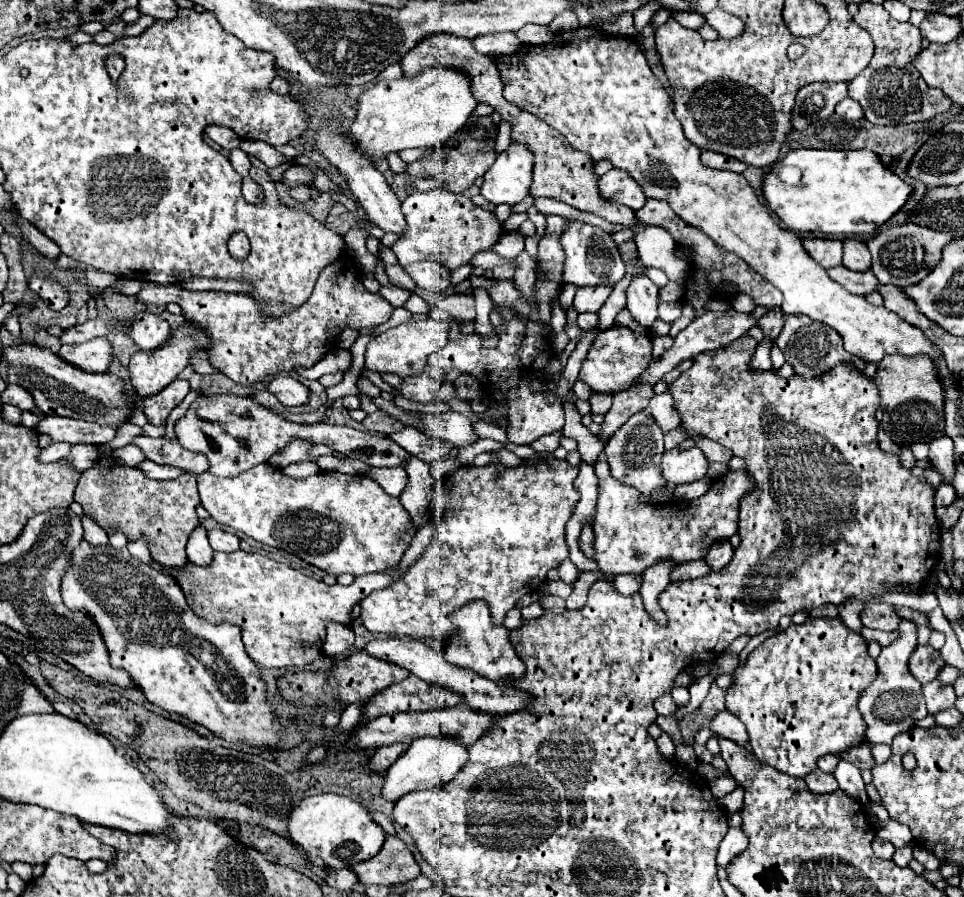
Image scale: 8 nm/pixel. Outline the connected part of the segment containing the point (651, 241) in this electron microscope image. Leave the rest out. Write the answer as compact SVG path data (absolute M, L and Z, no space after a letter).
M648 226L634 234L640 259L648 268L660 268L672 282L682 282L688 272L688 262L674 250L672 236L658 226Z

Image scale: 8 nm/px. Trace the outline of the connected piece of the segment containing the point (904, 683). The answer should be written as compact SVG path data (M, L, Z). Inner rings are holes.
M904 620L898 630L900 630L900 636L890 646L882 648L880 656L876 658L878 676L864 692L860 692L860 698L858 698L858 710L866 722L866 740L868 742L892 744L896 734L916 728L916 722L928 716L924 696L922 696L922 686L920 686L920 682L912 680L912 674L908 670L908 658L914 652L914 648L918 646L916 624Z

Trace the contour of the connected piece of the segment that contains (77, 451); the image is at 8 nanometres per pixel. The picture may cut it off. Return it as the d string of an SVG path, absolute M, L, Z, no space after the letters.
M90 444L72 445L72 450L68 452L68 456L66 456L66 458L62 458L62 460L64 460L64 462L68 462L68 464L72 464L72 462L74 462L74 464L76 464L74 468L76 468L76 470L80 470L80 472L84 472L84 470L89 469L97 459L97 447Z

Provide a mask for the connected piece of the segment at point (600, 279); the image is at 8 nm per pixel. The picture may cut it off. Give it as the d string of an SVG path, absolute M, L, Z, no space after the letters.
M568 222L566 234L562 236L562 248L566 252L566 266L564 266L564 280L574 284L576 288L582 286L612 286L624 276L624 262L620 260L618 246L614 244L612 236L600 232L600 228L592 228L582 222Z

